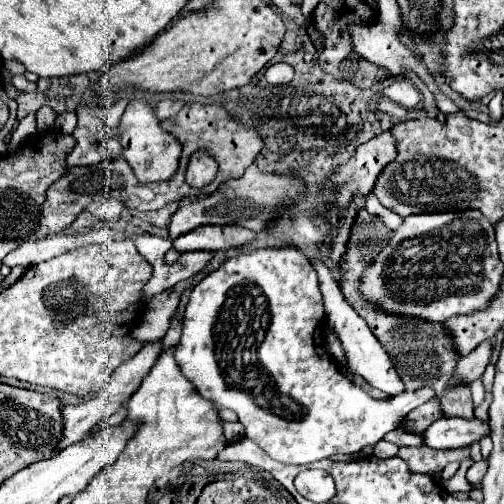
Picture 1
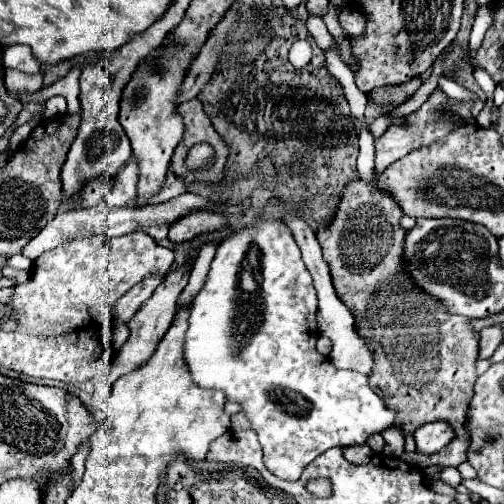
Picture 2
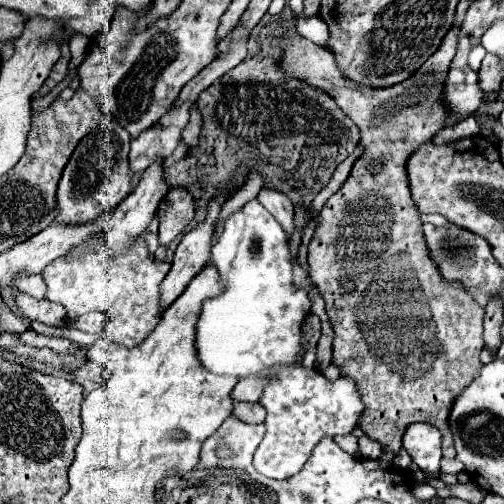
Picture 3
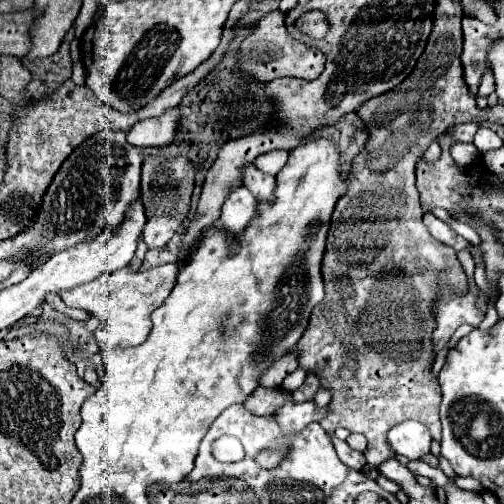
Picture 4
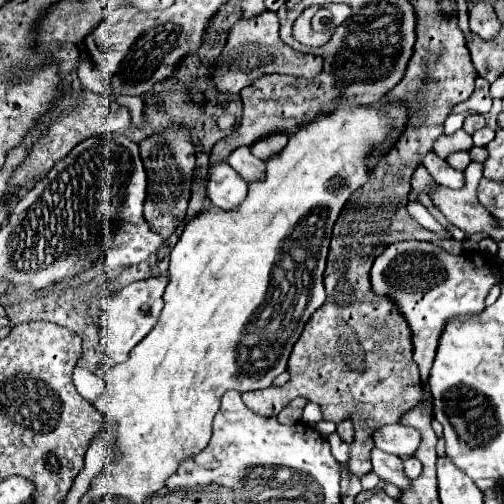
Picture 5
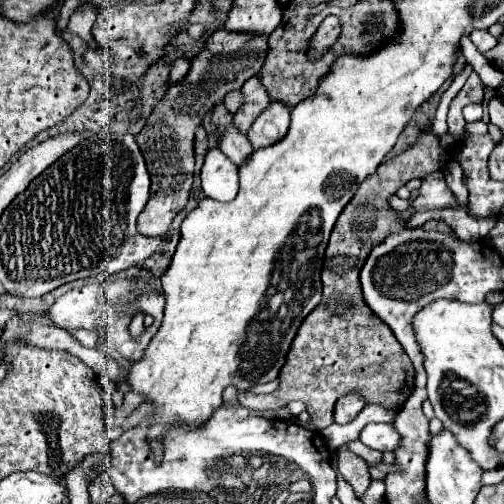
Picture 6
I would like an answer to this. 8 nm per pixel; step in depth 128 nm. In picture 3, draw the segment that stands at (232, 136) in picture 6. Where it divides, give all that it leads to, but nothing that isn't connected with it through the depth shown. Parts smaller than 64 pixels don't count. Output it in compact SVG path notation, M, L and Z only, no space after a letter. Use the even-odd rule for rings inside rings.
M262 188L258 194L258 202L282 224L286 234L294 234L296 226L294 226L294 204L288 200L286 194L270 190L270 188Z

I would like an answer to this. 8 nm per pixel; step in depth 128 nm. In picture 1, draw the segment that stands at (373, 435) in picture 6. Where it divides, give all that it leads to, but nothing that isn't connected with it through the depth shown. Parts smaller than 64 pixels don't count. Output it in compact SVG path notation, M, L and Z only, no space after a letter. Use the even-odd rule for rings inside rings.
M440 418L424 432L426 446L440 450L466 448L480 442L484 436L490 436L490 424L478 418Z

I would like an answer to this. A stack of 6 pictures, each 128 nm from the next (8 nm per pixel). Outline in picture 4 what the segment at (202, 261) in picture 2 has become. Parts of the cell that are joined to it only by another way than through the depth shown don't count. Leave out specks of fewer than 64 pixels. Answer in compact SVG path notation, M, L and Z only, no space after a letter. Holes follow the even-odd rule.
M276 150L276 152L268 152L268 154L258 156L258 158L254 160L254 164L256 164L256 168L260 168L262 172L268 172L268 174L276 176L276 174L284 168L286 160L288 160L288 152L286 152L286 150Z

